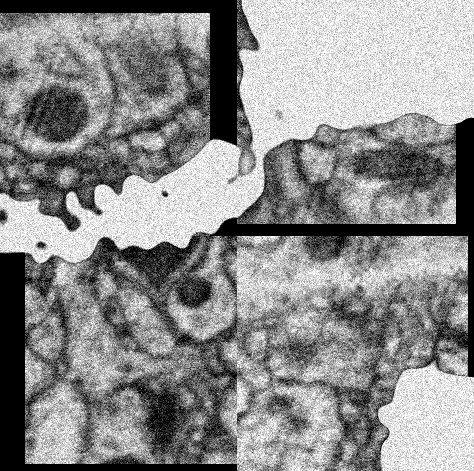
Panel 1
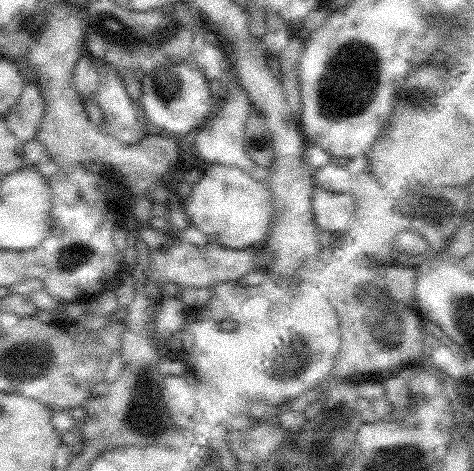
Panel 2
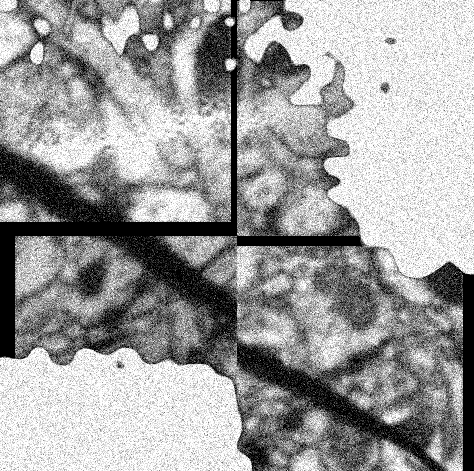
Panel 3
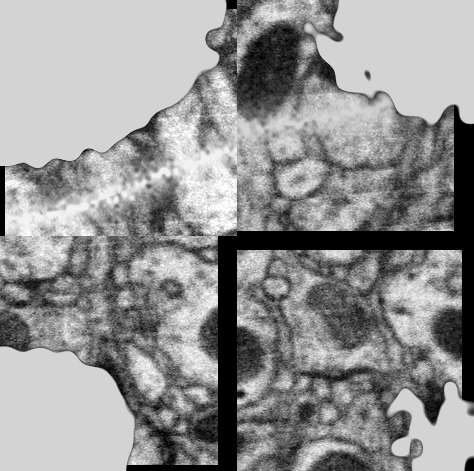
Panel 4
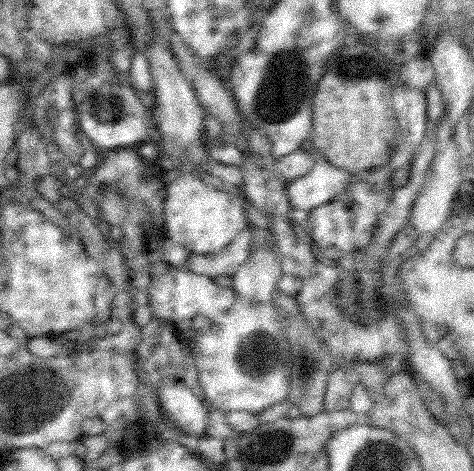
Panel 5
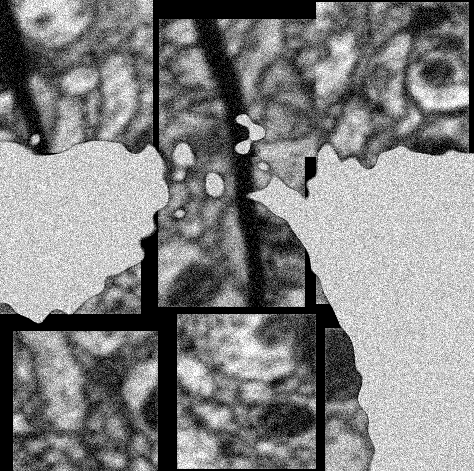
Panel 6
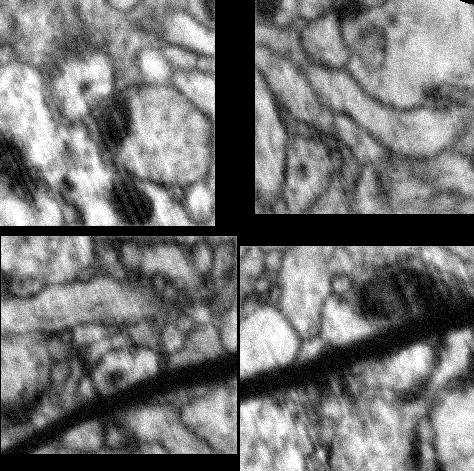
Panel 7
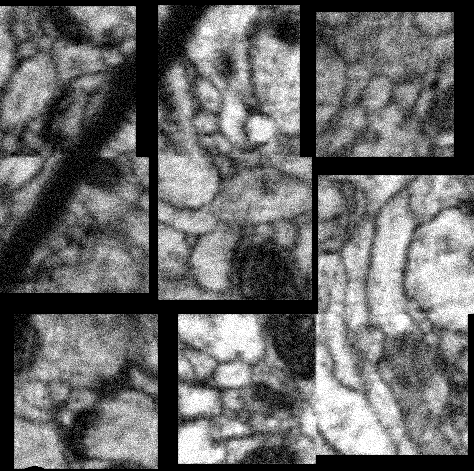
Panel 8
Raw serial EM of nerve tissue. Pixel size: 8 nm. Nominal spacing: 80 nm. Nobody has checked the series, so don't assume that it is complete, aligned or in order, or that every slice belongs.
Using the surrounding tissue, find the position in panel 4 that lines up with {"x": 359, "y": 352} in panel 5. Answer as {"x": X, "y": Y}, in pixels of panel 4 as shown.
{"x": 334, "y": 364}

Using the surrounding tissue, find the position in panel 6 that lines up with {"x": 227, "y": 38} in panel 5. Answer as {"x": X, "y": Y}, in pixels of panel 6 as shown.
{"x": 120, "y": 340}

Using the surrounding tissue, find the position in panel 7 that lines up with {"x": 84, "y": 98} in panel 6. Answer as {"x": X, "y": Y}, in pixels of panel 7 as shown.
{"x": 164, "y": 59}

